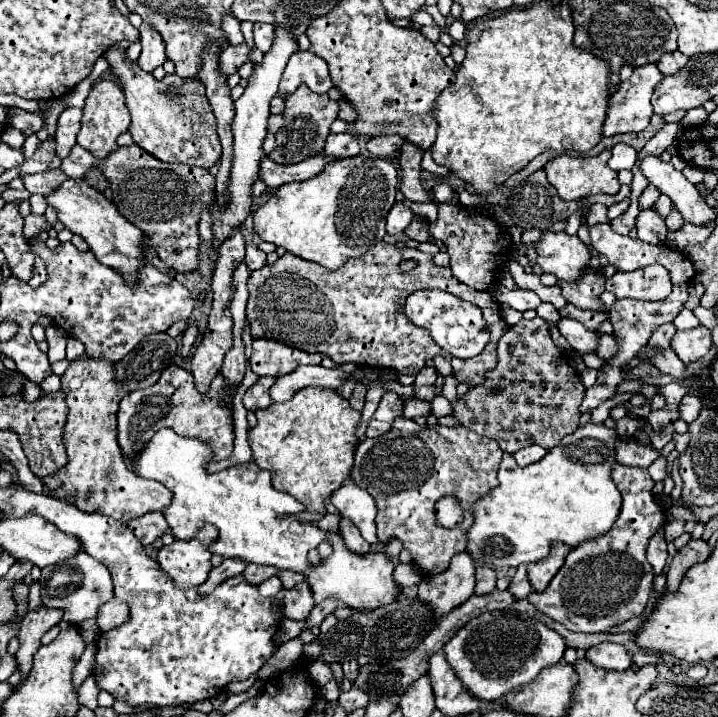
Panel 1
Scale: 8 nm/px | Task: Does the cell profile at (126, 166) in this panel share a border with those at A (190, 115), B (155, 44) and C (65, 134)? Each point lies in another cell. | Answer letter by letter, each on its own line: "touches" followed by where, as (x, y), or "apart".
A: touches (168, 161)
B: apart
C: touches (69, 152)

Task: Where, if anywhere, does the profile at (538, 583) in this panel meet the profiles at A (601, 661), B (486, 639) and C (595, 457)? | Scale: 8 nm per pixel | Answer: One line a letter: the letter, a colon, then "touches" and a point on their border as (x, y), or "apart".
A: apart
B: apart
C: touches (550, 551)

